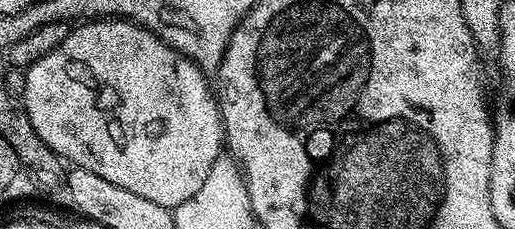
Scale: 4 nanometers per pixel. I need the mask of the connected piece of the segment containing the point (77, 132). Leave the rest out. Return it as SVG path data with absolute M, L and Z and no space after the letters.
M102 18L100 20L82 21L80 24L74 25L72 29L70 29L67 40L63 40L63 44L59 44L59 48L55 48L55 50L47 56L43 56L43 60L39 60L34 66L28 67L28 69L24 71L24 74L25 98L23 97L23 105L27 116L31 120L31 128L35 128L35 132L41 137L43 144L50 146L66 163L72 164L79 169L85 169L87 172L93 172L96 176L101 176L103 180L108 180L111 184L119 184L119 188L123 188L127 192L135 192L135 196L144 196L146 200L151 200L154 204L175 208L179 204L183 204L183 200L191 200L191 196L195 196L195 192L199 192L199 188L203 188L203 180L207 180L207 172L211 172L211 168L216 164L217 159L222 157L223 127L221 125L221 108L214 91L211 89L211 82L209 90L209 82L205 79L208 78L206 71L202 70L197 63L179 53L178 50L173 50L166 42L159 40L159 36L155 36L146 26L140 26L137 22L131 22L127 18Z

